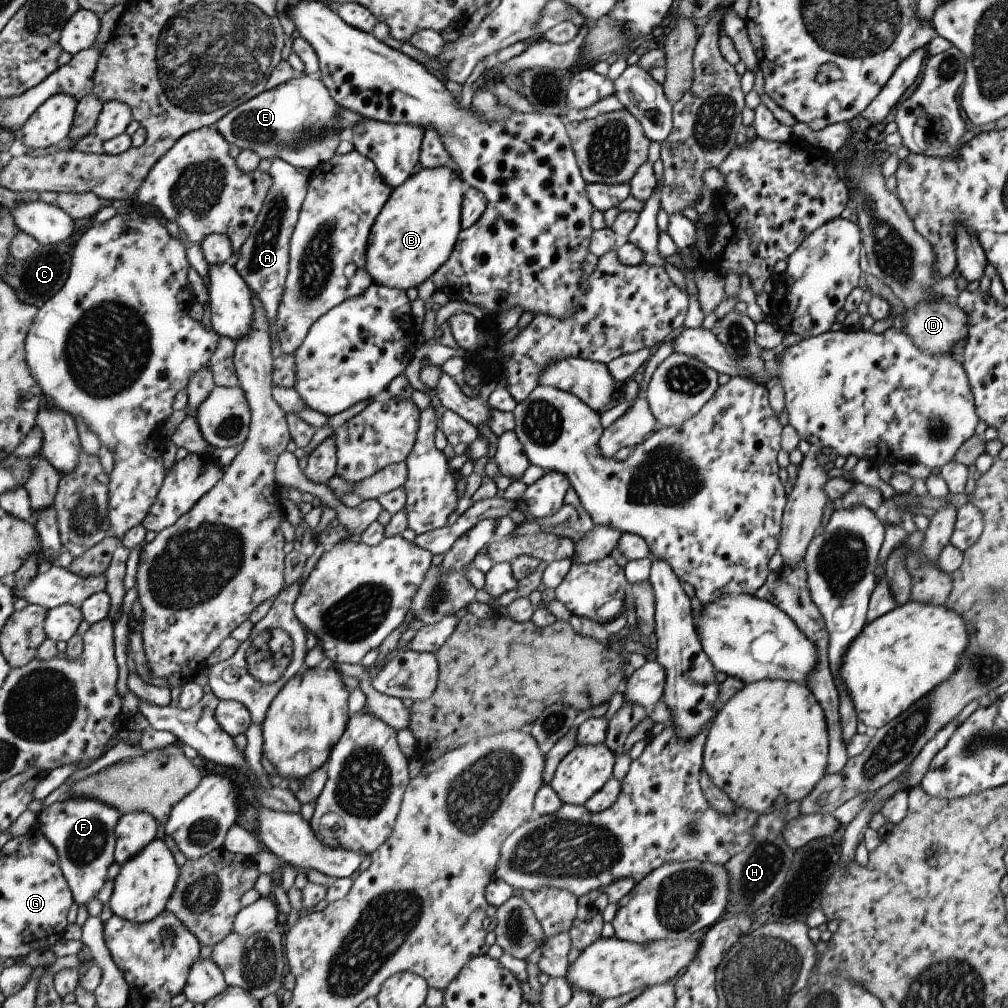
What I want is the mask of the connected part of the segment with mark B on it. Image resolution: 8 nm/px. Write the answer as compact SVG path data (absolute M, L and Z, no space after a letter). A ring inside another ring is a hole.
M433 166L421 168L417 174L409 176L403 184L392 190L374 219L365 246L365 272L374 284L406 291L408 288L416 288L423 280L428 280L445 263L453 251L457 234L462 230L460 213L465 189L464 181L451 166Z

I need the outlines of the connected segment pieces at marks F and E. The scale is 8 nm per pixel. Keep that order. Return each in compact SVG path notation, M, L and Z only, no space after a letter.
M85 796L59 800L37 816L37 824L43 834L54 843L59 852L63 873L77 906L87 906L106 882L107 868L114 862L113 828L121 816L115 808Z
M304 75L239 104L211 128L240 151L253 150L260 160L279 158L292 166L311 170L330 160L339 144L337 106L320 80Z

